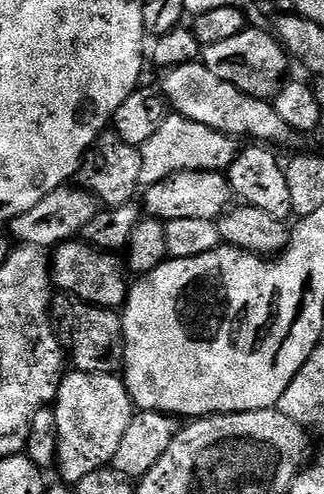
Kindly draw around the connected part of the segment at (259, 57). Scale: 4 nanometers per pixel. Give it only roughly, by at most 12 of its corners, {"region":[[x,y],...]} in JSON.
{"region":[[274,33],[202,47],[213,76],[270,99],[289,65]]}

